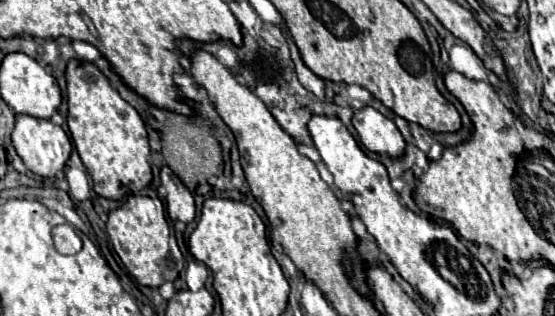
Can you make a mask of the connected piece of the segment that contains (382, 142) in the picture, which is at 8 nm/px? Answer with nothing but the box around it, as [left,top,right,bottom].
[352,106,406,158]

